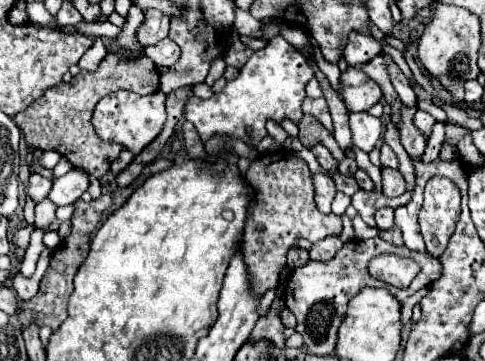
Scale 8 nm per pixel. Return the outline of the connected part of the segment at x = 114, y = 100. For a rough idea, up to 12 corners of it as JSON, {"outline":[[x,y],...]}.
{"outline":[[164,94],[104,96],[96,136],[138,156],[166,122]]}

